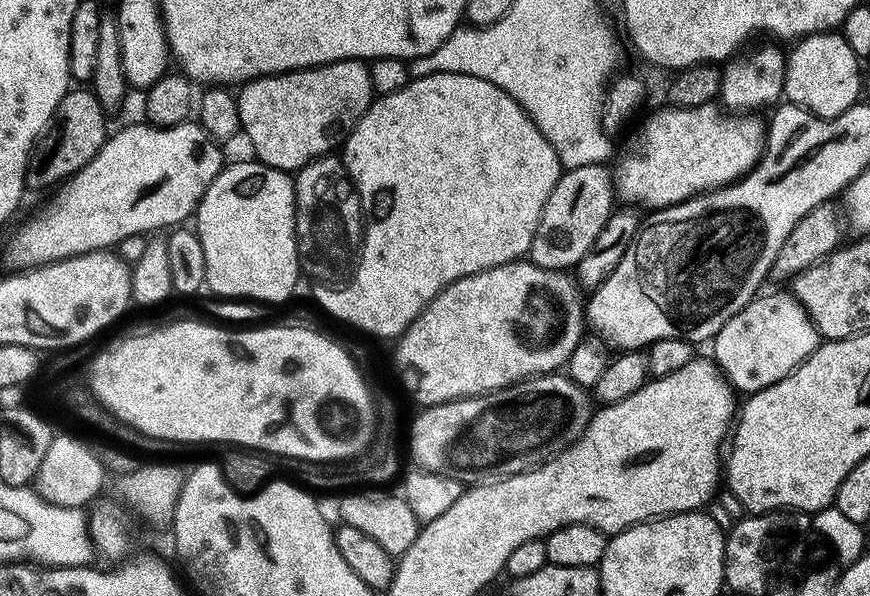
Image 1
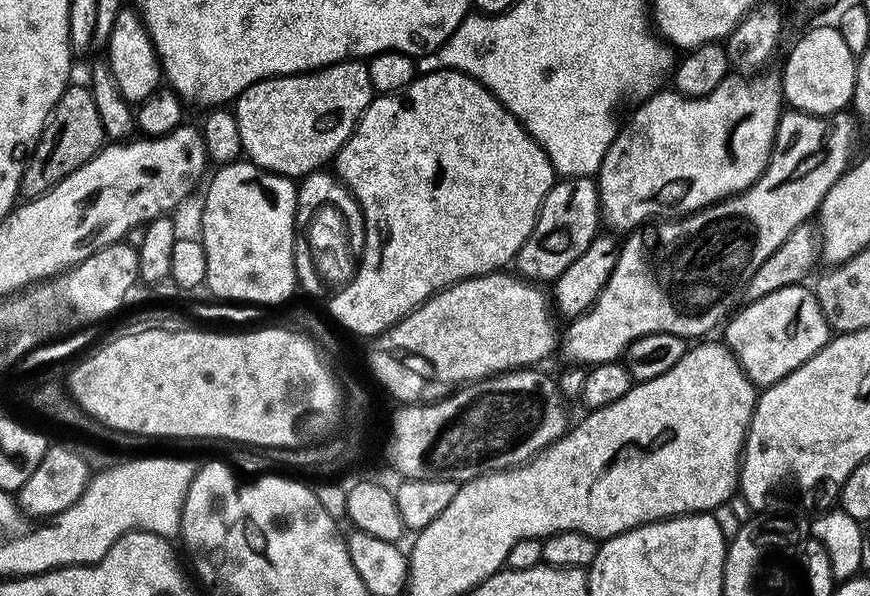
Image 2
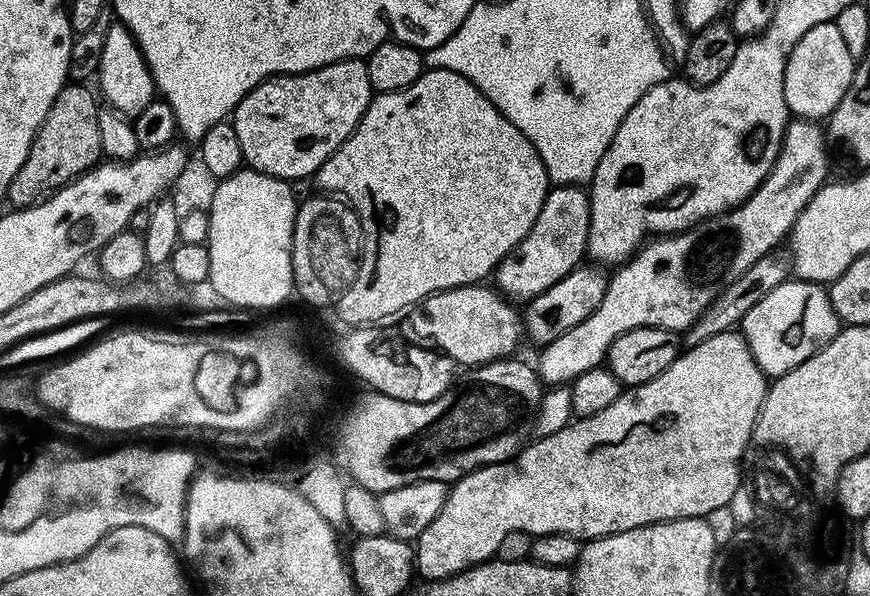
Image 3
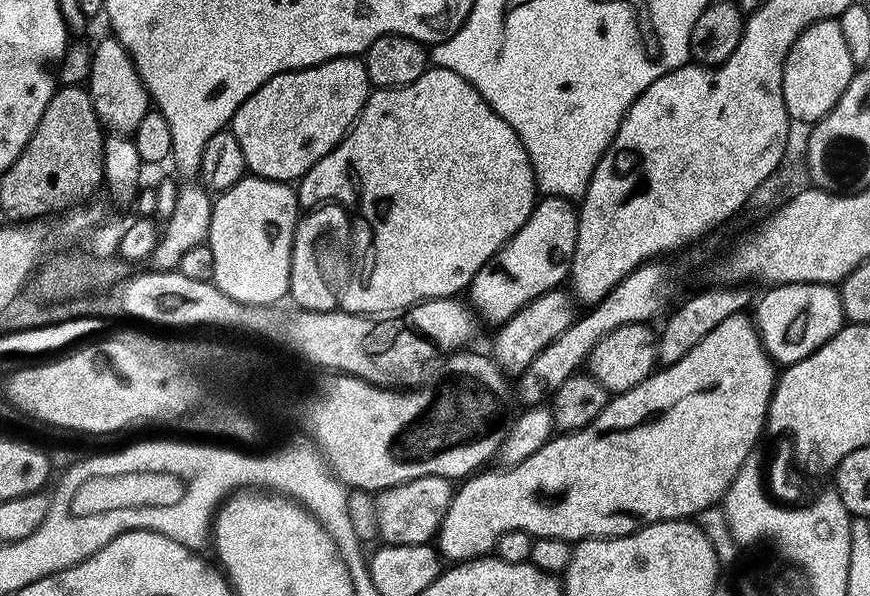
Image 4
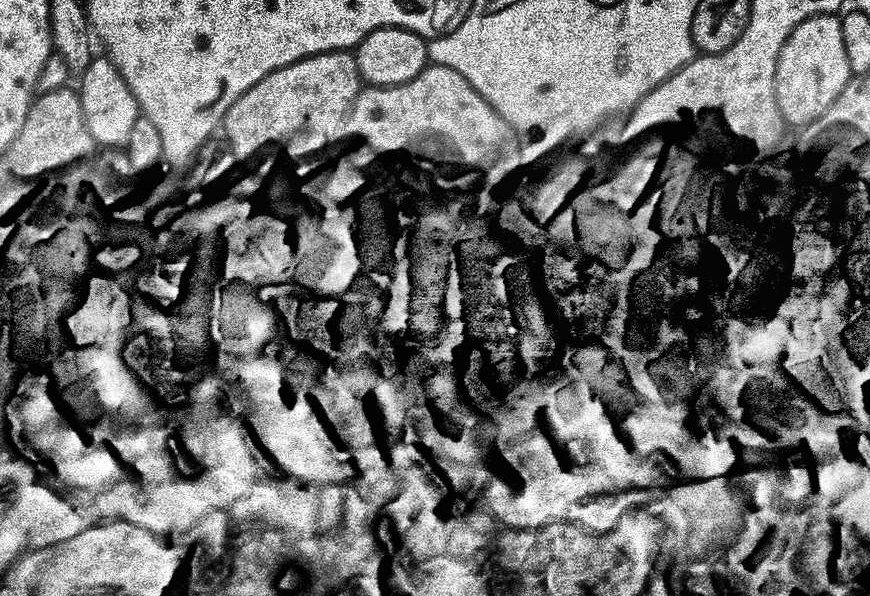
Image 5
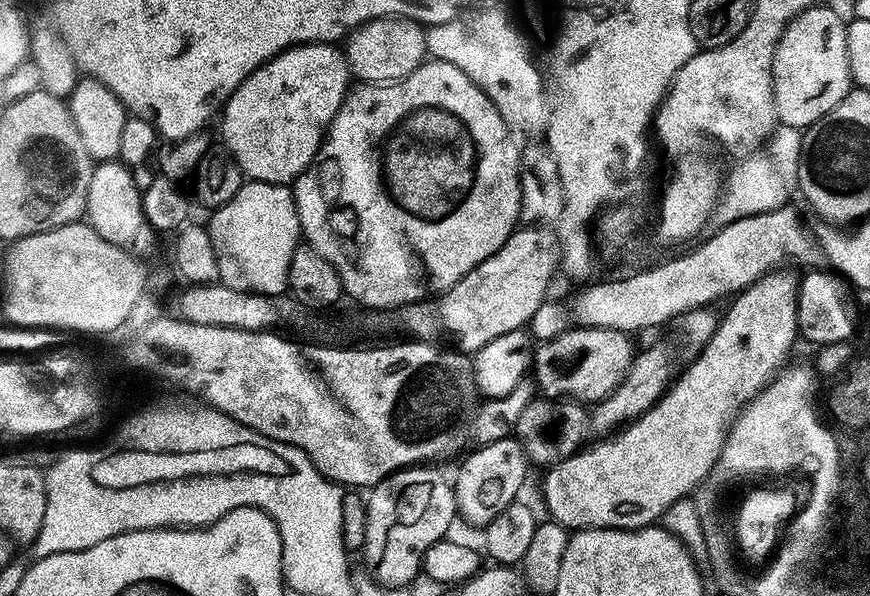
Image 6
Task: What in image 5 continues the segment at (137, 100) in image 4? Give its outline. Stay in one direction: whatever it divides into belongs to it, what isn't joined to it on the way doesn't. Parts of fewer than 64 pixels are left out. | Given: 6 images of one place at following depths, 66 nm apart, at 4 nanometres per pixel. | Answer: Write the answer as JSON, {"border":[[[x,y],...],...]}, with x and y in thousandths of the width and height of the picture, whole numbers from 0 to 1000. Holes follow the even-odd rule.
{"border":[[[115,91],[100,104],[95,116],[97,129],[92,134],[90,153],[94,171],[94,191],[99,198],[99,218],[103,218],[106,233],[120,252],[138,252],[149,232],[149,218],[163,190],[149,144],[140,131],[138,119],[123,92]]]}

